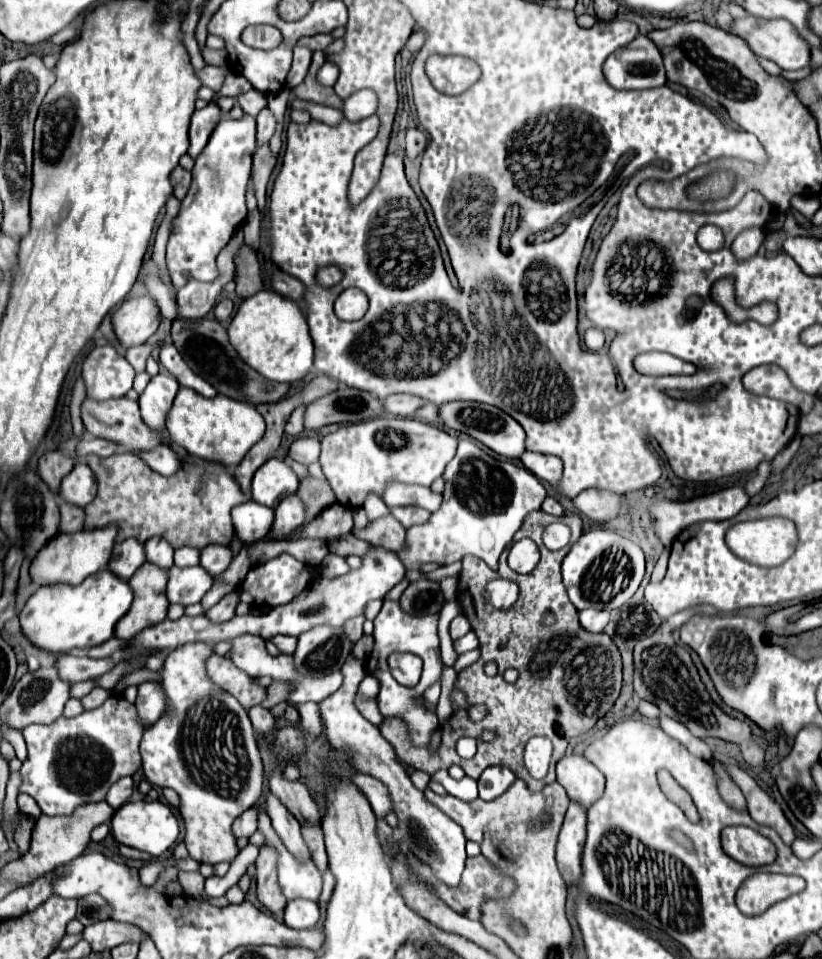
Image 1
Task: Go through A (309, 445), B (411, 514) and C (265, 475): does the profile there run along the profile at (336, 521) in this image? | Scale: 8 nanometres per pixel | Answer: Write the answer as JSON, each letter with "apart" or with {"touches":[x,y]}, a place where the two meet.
{"A":"apart","B":"apart","C":"apart"}

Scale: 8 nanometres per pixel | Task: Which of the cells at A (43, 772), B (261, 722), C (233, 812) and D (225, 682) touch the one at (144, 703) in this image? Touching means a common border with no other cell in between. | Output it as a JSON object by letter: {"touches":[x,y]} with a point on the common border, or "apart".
{"A":{"touches":[138,714]},"B":"apart","C":{"touches":[165,704]},"D":"apart"}

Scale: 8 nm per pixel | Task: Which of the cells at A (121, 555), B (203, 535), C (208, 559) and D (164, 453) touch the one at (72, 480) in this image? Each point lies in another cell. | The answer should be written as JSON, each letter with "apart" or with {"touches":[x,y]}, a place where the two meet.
{"A":"apart","B":{"touches":[95,481]},"C":"apart","D":"apart"}

